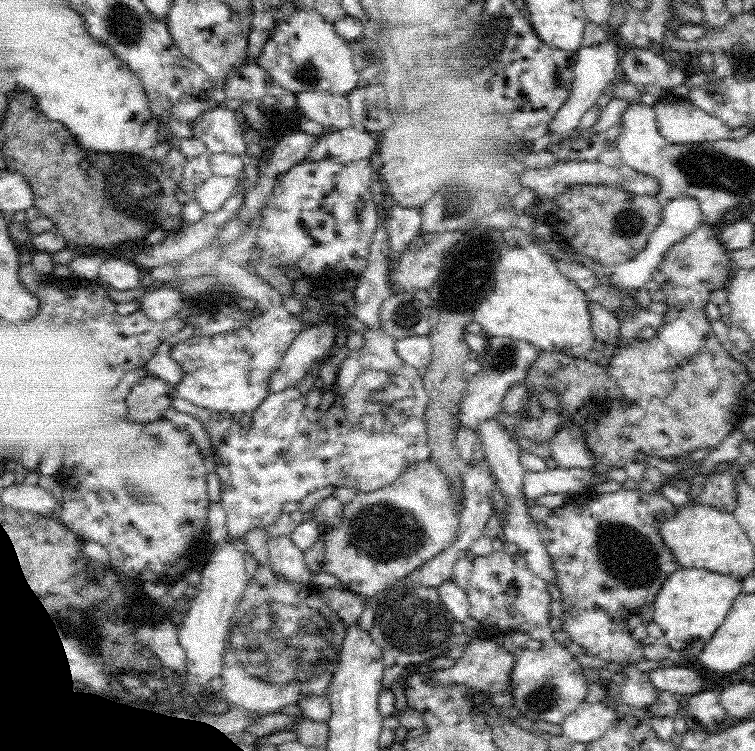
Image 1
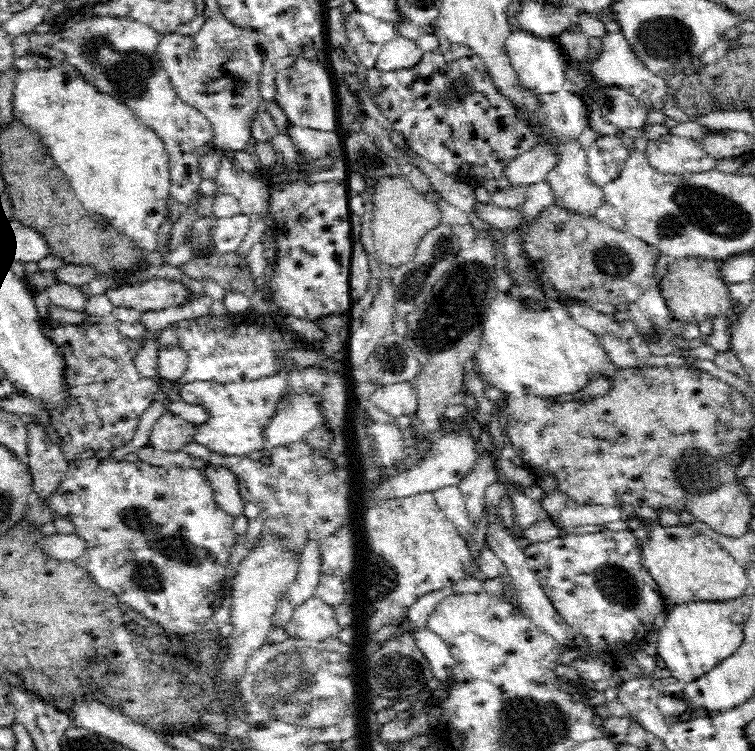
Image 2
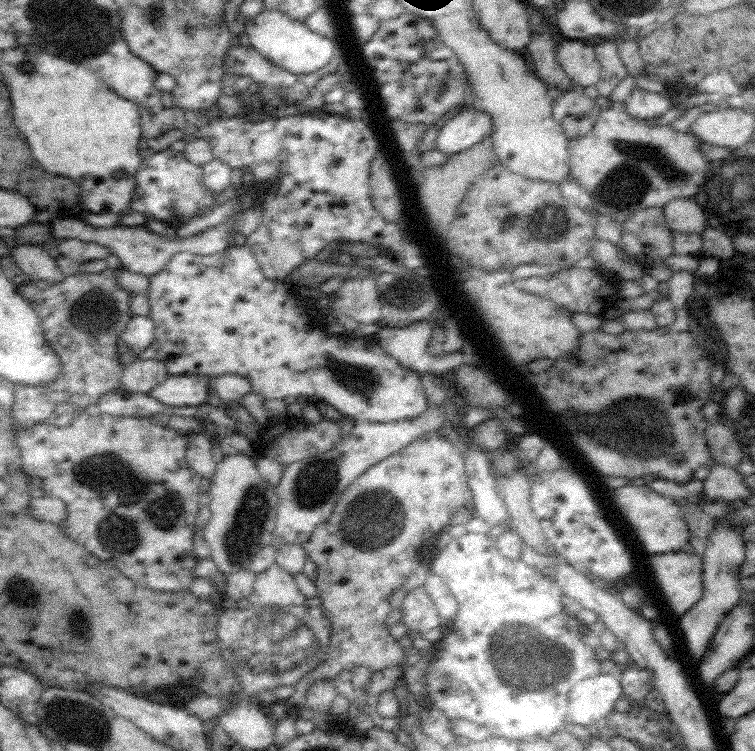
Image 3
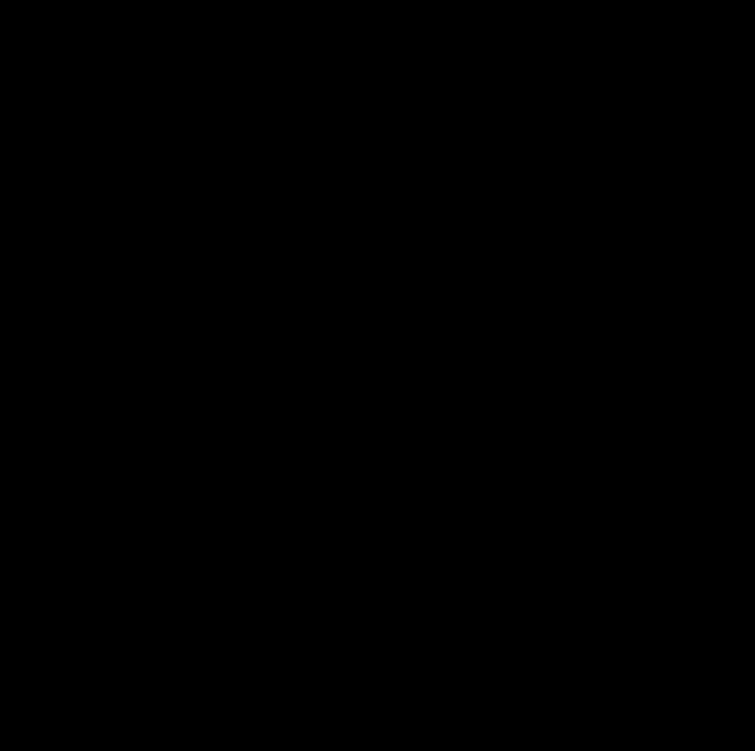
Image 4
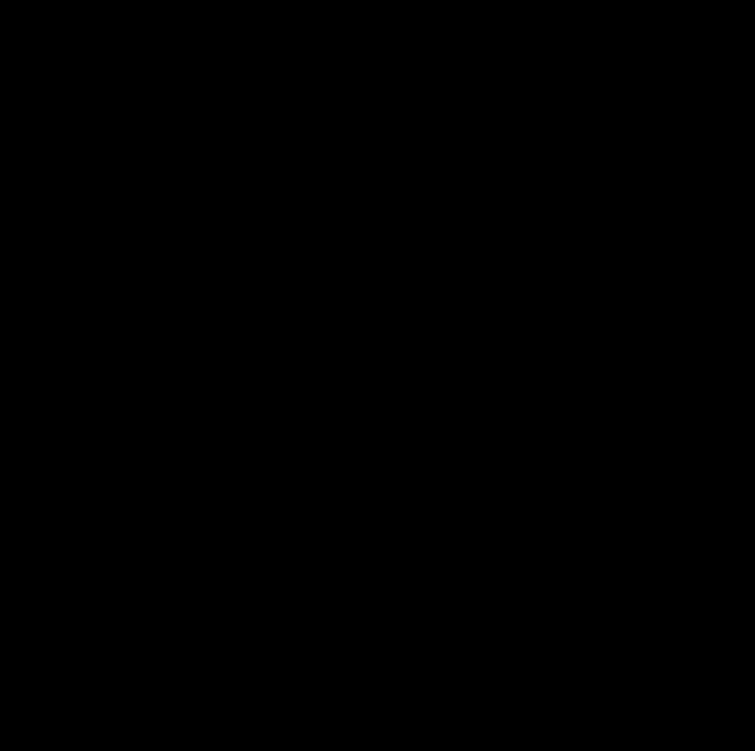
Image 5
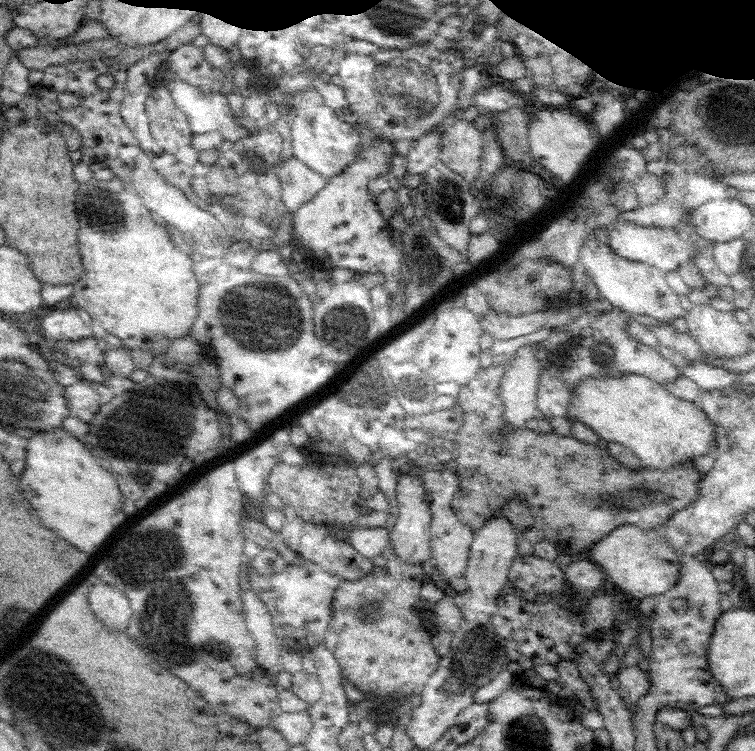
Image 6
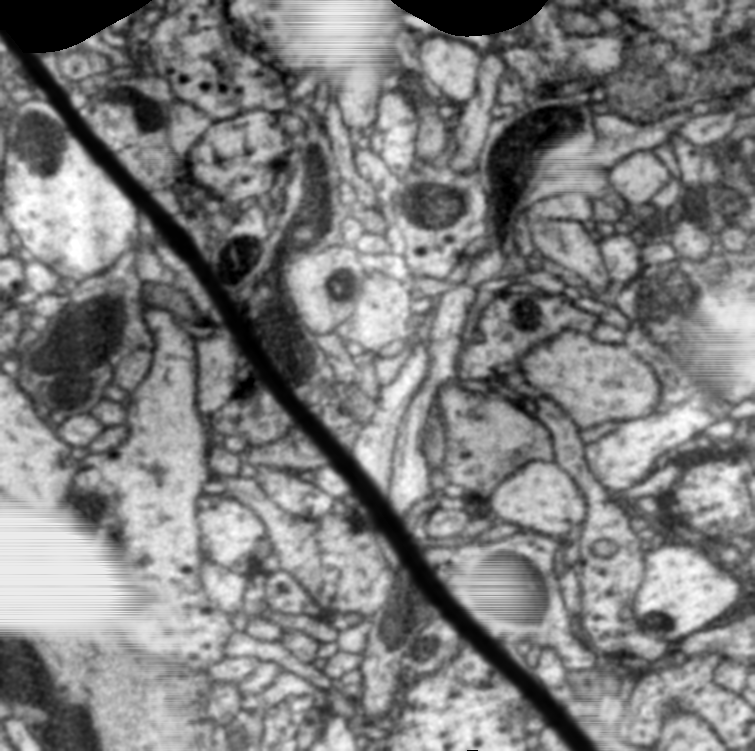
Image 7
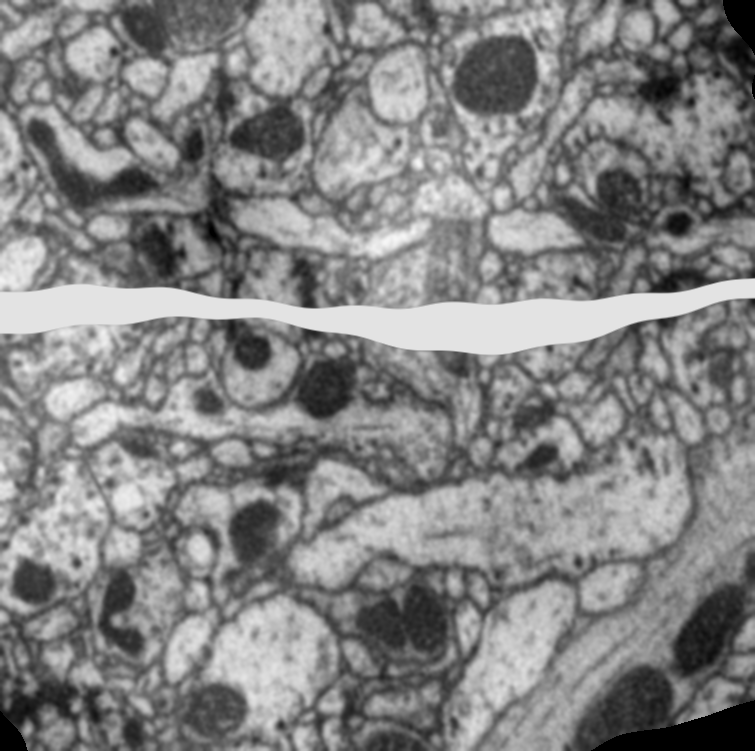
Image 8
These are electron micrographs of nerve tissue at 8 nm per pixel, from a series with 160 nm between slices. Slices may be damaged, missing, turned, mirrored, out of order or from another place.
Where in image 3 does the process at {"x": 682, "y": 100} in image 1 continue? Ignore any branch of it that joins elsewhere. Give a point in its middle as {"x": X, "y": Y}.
{"x": 642, "y": 104}

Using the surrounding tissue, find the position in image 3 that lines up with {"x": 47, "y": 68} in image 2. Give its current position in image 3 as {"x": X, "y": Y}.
{"x": 0, "y": 30}

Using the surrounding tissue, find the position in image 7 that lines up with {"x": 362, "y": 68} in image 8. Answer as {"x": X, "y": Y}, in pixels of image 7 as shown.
{"x": 559, "y": 452}

